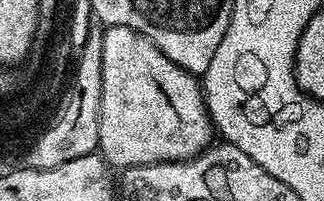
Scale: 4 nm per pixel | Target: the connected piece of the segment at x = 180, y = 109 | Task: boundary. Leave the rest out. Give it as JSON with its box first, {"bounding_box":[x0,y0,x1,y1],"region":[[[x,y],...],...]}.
{"bounding_box":[98,26,214,169],"region":[[[105,26],[98,148],[104,162],[116,169],[182,163],[201,155],[213,142],[212,135],[214,139],[201,80],[174,65],[134,29]]]}

